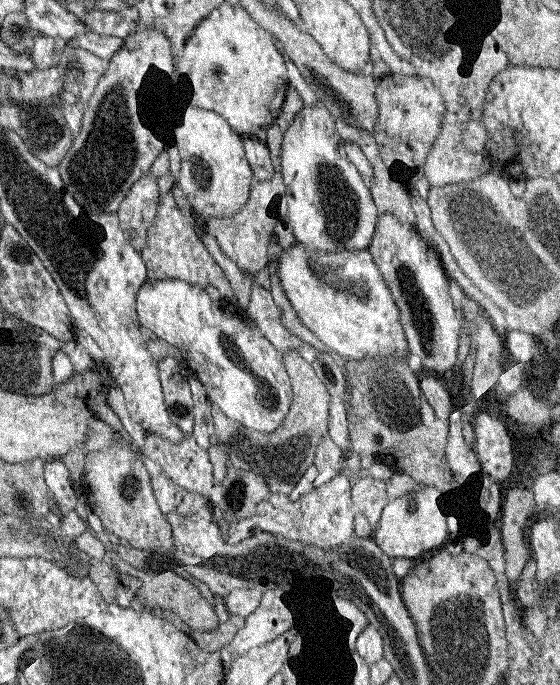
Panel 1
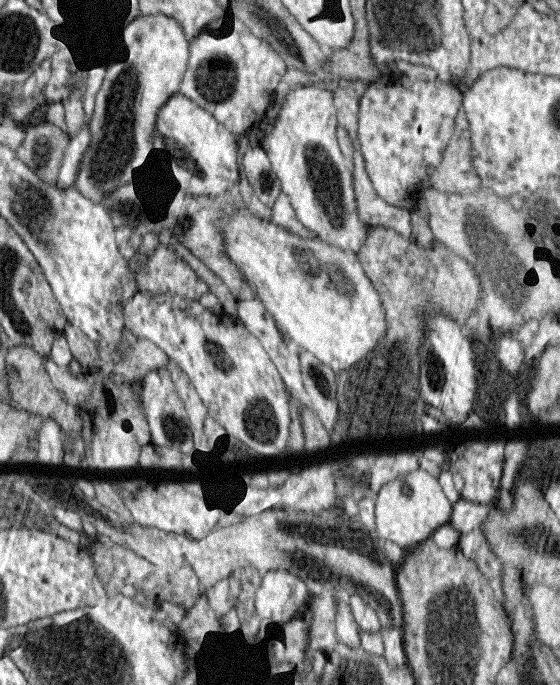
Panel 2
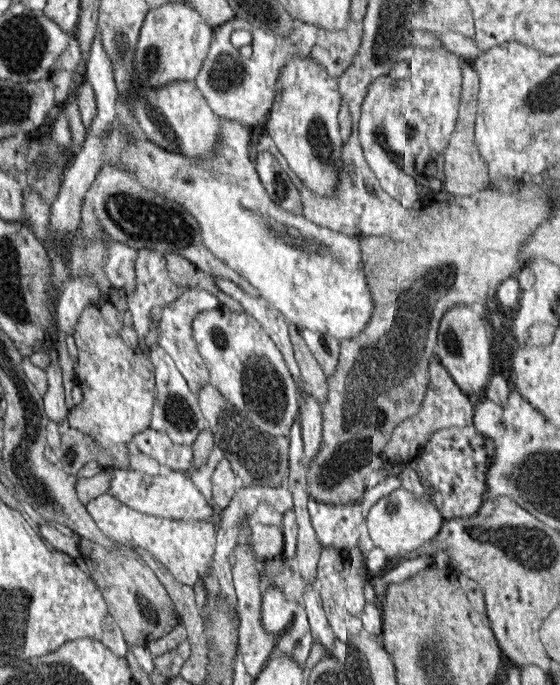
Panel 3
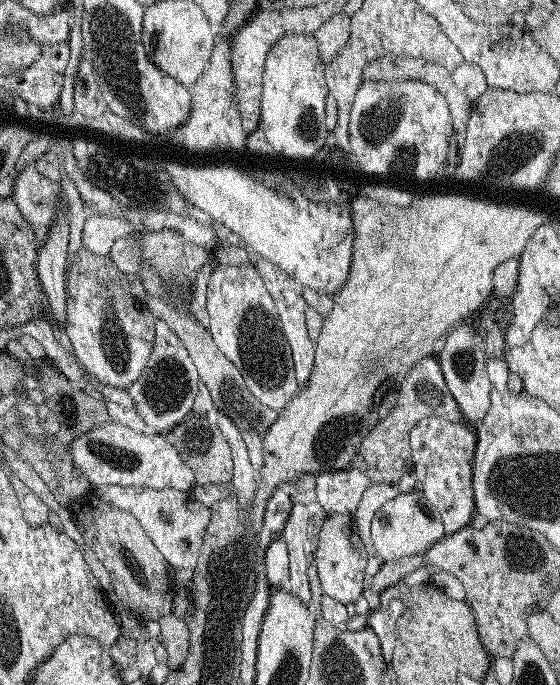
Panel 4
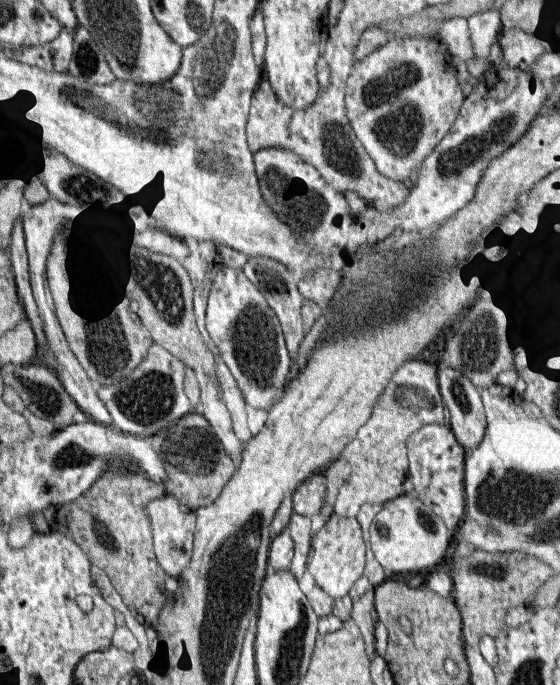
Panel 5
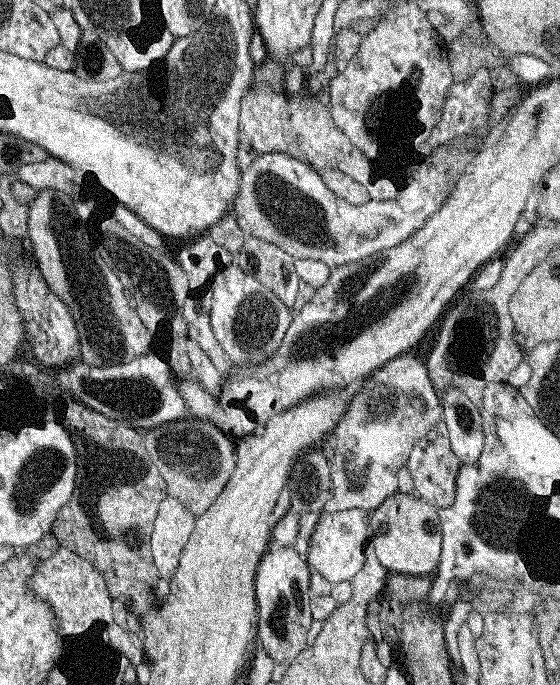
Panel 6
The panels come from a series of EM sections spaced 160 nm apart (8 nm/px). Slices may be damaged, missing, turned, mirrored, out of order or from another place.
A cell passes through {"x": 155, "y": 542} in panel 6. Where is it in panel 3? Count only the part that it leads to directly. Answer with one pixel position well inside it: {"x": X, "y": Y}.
{"x": 186, "y": 548}

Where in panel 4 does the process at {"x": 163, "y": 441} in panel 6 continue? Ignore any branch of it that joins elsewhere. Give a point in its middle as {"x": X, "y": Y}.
{"x": 204, "y": 448}

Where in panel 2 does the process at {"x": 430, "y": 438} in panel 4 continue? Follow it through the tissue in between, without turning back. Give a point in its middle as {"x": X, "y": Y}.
{"x": 480, "y": 457}

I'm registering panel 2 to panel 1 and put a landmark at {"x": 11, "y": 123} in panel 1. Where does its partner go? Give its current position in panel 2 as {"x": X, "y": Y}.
{"x": 12, "y": 129}

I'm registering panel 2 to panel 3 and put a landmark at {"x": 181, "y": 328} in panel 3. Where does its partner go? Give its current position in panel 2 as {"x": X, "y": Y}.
{"x": 171, "y": 332}

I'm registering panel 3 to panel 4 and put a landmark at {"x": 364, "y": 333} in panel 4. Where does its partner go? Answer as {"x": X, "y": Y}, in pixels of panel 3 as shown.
{"x": 361, "y": 359}

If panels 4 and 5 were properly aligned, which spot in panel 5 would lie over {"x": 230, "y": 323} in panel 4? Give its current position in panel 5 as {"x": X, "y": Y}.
{"x": 227, "y": 338}

